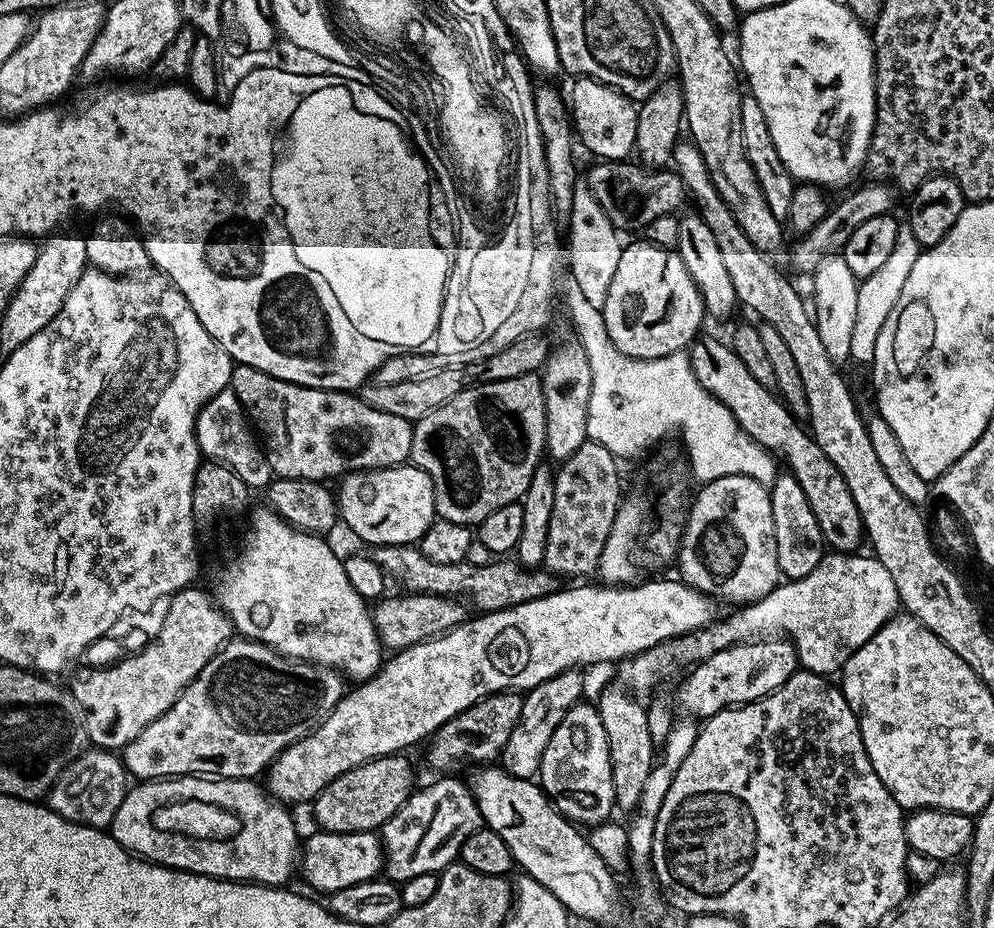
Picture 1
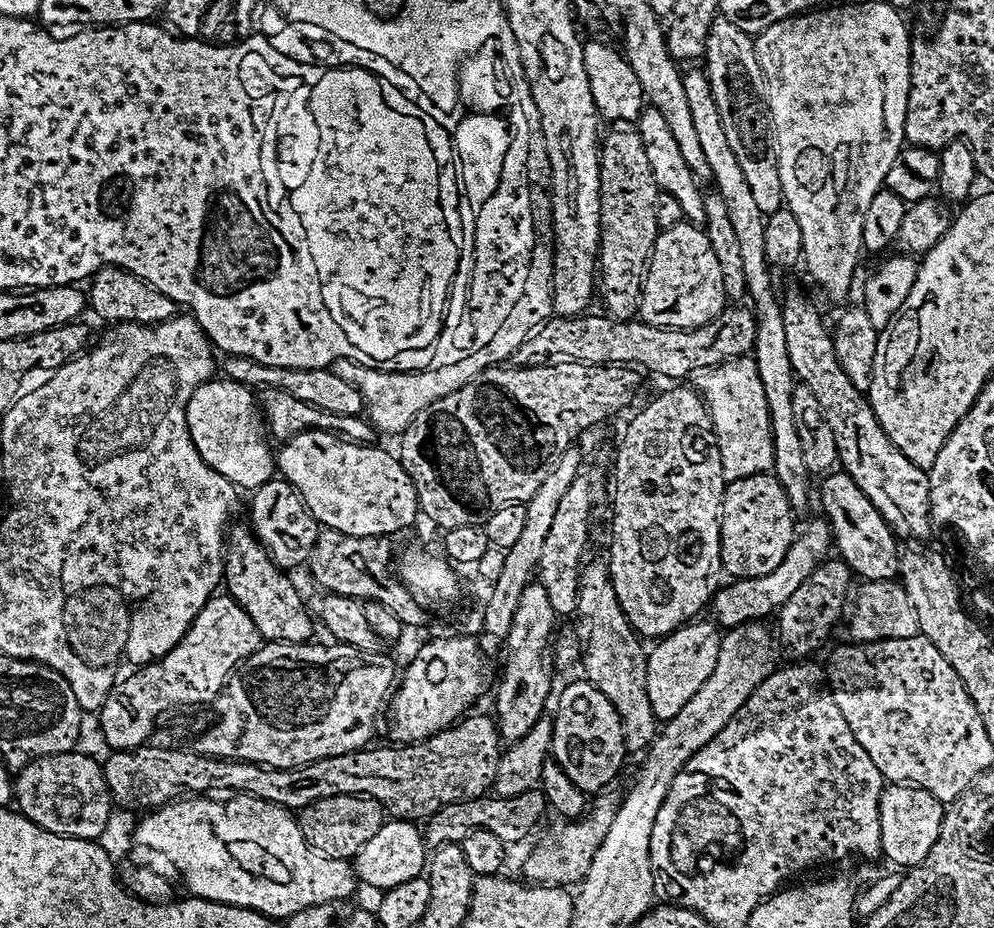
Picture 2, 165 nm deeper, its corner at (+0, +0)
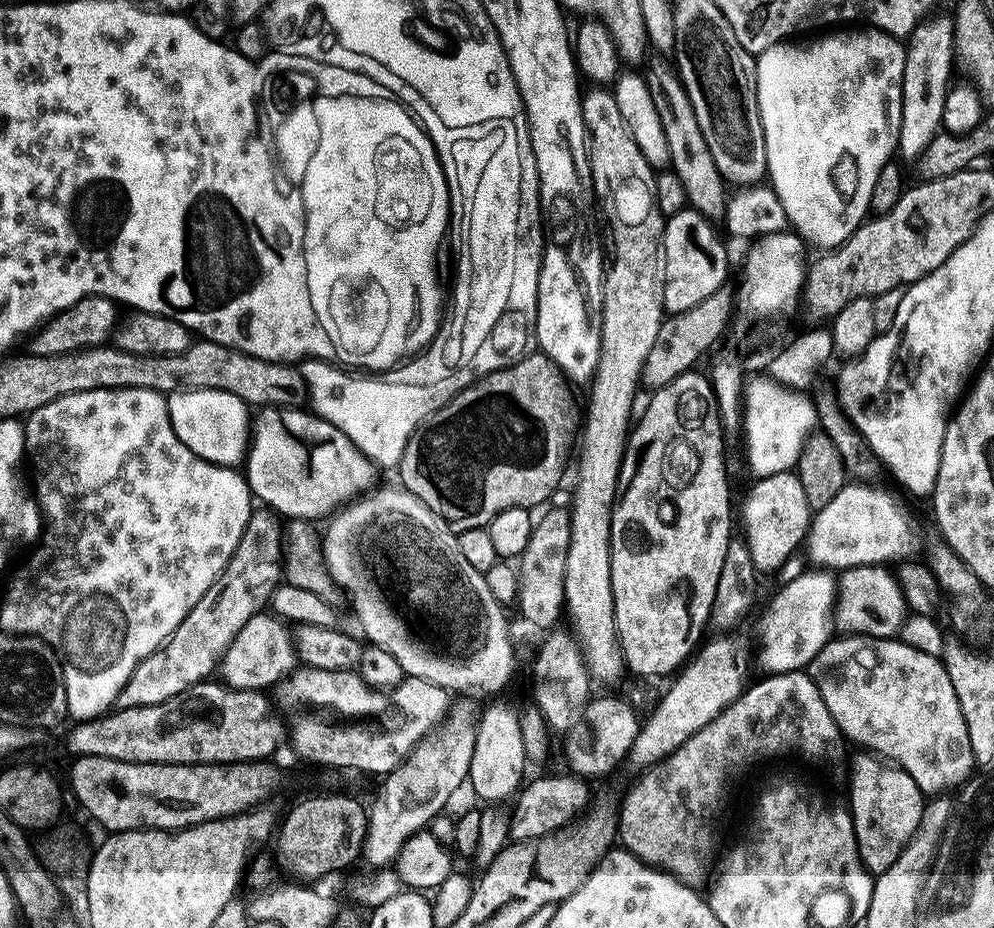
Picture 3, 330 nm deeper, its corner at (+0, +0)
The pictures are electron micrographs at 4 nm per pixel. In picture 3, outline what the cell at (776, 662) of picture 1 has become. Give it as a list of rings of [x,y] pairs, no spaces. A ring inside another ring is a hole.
[[[861,564],[859,568],[845,568],[839,573],[834,599],[837,633],[873,639],[889,639],[897,635],[908,607],[897,579],[885,570],[881,565]]]

